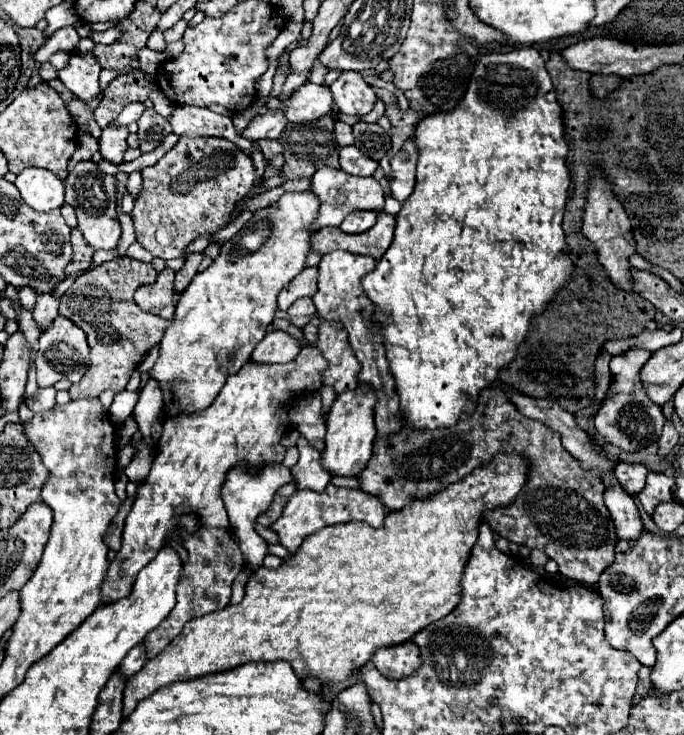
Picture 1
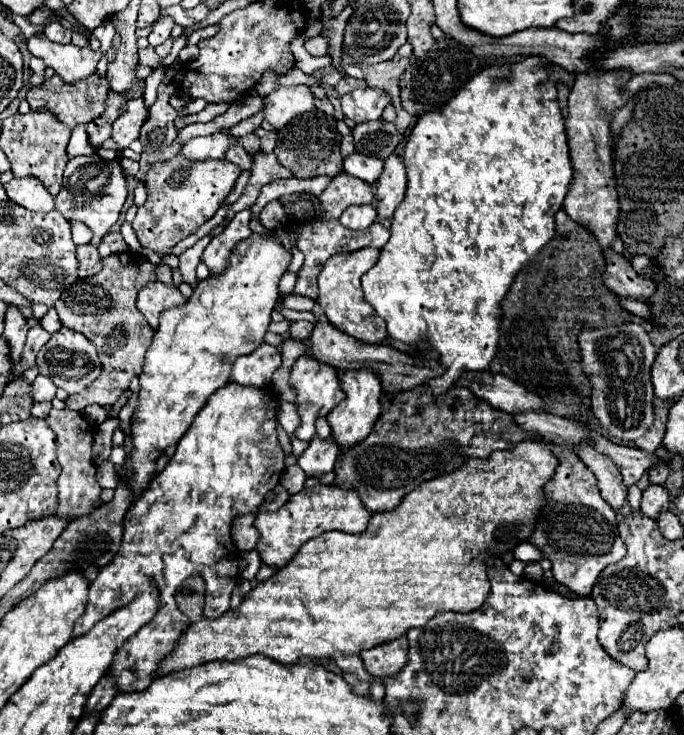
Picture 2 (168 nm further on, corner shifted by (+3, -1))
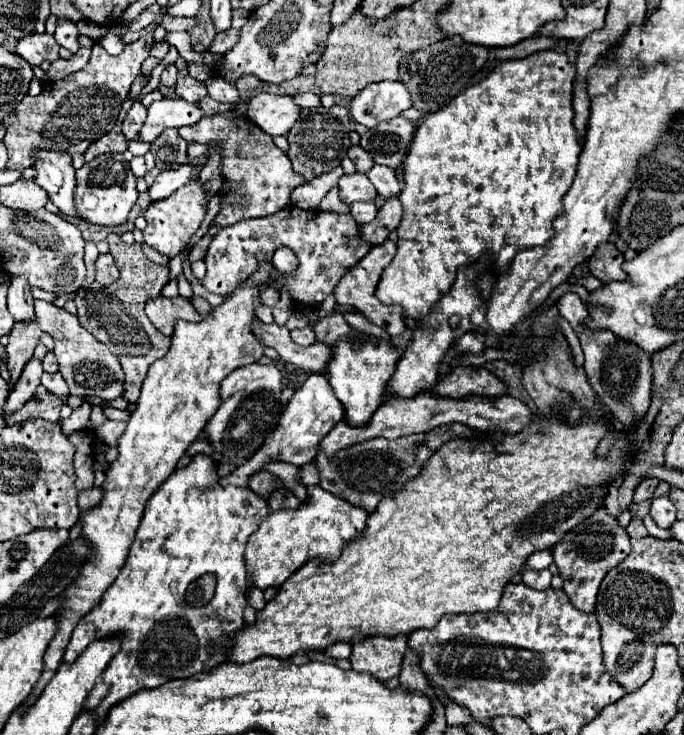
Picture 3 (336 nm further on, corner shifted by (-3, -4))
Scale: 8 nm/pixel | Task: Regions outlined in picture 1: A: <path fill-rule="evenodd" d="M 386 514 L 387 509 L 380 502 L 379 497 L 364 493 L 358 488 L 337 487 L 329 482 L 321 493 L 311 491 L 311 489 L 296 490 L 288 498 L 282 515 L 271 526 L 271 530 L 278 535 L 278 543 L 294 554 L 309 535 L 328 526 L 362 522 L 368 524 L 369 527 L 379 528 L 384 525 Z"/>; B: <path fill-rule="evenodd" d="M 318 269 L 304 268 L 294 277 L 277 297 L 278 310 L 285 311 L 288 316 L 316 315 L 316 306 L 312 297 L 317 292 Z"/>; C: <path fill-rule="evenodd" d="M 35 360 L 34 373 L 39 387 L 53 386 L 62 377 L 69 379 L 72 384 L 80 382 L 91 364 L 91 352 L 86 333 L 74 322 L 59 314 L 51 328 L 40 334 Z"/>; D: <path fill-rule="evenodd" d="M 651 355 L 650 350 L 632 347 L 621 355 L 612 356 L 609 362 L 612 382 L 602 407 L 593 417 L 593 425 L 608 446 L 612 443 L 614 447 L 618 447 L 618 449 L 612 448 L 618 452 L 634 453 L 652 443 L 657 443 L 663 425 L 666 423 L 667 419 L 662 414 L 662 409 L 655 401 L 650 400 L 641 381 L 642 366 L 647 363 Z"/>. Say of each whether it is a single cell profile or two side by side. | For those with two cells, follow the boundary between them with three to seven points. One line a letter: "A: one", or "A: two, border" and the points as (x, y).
A: one
B: two, border (311, 298), (309, 296), (301, 296), (286, 312)
C: one
D: one

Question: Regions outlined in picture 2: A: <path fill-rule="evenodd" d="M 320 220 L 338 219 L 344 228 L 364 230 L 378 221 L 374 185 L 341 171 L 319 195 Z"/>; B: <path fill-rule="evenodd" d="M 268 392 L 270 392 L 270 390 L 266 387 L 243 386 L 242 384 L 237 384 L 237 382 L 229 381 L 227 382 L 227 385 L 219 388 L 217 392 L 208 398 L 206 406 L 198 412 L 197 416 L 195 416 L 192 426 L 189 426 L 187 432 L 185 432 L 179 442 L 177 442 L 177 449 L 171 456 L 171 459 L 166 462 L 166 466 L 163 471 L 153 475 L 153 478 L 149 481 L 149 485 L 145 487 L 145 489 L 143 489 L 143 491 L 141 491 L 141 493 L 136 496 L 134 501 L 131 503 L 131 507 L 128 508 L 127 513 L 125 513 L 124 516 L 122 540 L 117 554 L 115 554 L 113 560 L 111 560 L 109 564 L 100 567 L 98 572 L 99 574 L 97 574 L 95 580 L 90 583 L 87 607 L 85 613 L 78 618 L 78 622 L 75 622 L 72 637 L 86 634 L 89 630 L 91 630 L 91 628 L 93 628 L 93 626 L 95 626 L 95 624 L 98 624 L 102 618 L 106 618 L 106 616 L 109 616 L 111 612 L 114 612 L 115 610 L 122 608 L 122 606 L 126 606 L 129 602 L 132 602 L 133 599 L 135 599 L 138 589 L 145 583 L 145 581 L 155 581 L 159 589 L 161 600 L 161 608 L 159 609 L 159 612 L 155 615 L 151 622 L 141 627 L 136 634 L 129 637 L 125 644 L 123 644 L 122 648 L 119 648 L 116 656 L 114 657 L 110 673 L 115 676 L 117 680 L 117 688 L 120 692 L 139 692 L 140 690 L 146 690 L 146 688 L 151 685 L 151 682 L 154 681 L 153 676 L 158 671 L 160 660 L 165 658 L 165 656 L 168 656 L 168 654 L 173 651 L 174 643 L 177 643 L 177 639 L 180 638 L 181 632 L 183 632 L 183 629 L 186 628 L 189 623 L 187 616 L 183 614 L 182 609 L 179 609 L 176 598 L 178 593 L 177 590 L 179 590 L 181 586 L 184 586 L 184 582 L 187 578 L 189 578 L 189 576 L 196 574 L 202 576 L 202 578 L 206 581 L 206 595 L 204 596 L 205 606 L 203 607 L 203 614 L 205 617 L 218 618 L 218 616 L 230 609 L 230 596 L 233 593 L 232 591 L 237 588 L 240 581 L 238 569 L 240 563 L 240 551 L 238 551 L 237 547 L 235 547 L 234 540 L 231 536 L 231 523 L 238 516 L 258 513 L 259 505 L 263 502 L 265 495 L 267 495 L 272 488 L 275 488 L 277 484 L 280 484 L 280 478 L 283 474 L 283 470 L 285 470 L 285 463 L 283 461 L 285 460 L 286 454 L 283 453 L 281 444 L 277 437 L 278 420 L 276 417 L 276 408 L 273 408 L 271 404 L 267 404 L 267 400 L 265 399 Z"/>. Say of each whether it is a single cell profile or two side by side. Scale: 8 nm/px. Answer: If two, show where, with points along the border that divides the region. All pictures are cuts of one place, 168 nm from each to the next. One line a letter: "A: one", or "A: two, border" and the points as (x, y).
A: two, border (374, 204), (350, 205), (338, 219)
B: one

